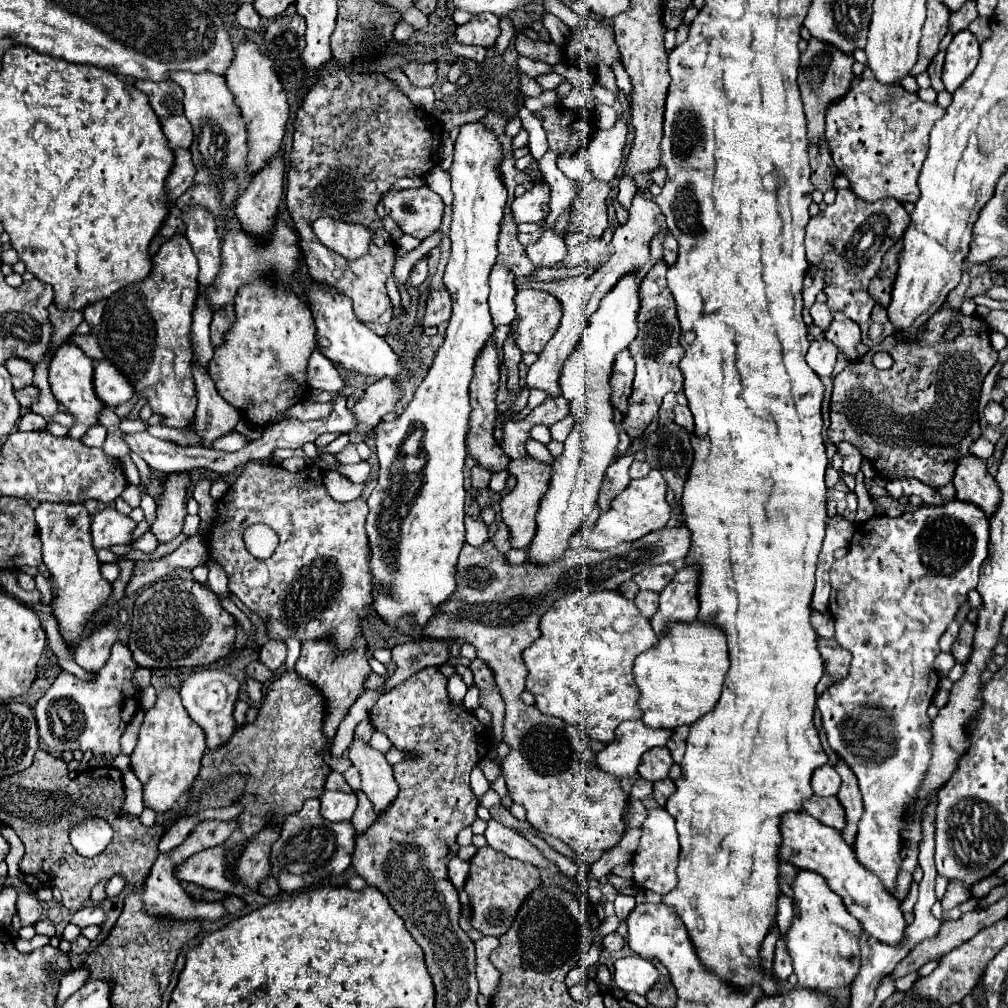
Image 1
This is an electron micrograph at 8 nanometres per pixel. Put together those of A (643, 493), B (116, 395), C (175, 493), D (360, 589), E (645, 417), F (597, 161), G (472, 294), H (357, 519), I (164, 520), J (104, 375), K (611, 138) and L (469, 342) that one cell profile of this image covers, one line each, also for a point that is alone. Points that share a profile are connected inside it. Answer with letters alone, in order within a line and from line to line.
A
B J
C I
D H
E
F K
G L

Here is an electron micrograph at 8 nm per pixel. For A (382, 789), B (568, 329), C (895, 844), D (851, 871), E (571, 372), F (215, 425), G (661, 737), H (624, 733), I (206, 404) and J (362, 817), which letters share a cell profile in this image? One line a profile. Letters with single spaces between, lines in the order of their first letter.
A
B
C
D
E
F I
G H
J

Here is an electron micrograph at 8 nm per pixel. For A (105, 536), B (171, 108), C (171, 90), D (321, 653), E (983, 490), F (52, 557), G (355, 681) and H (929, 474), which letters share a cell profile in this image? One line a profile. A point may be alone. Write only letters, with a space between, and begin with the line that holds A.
A
B C
D G
E
F
H

